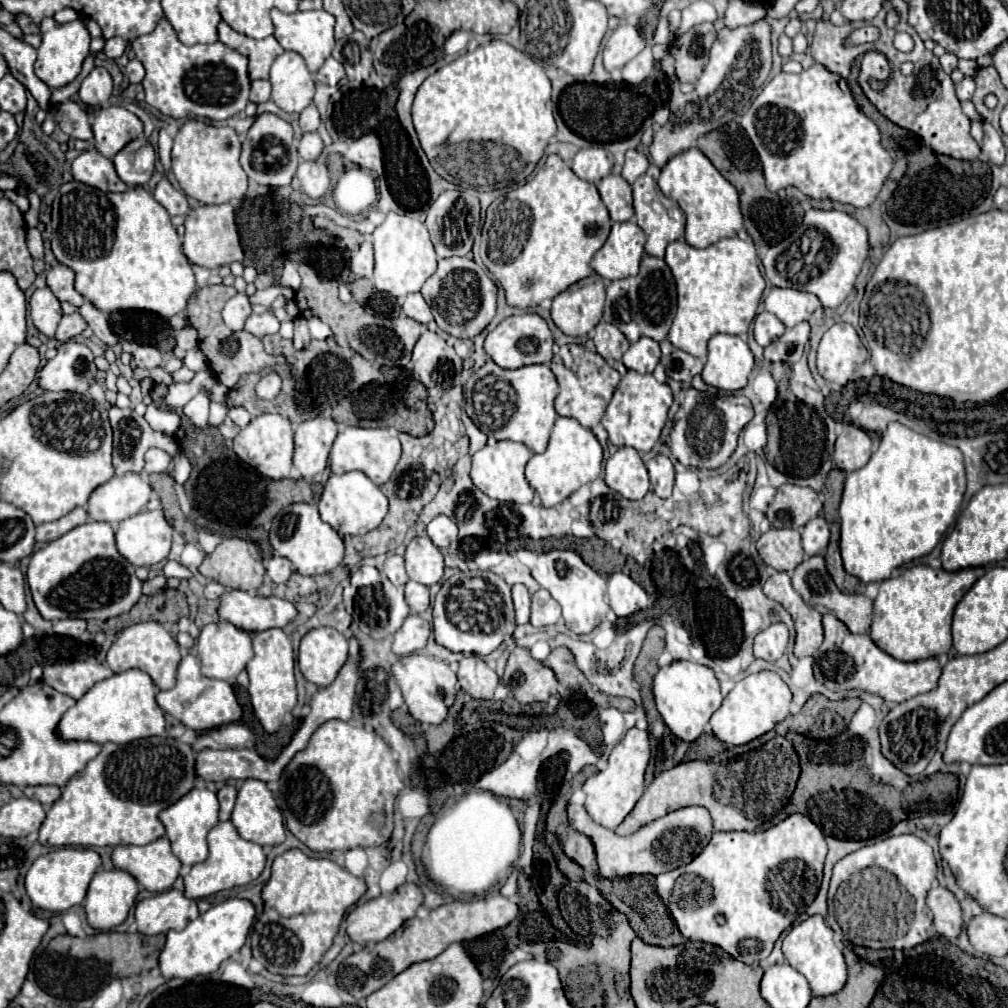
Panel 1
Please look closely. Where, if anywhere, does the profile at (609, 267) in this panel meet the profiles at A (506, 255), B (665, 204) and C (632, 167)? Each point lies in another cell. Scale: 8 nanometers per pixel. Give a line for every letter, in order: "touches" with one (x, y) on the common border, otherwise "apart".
A: touches (599, 249)
B: touches (643, 231)
C: apart

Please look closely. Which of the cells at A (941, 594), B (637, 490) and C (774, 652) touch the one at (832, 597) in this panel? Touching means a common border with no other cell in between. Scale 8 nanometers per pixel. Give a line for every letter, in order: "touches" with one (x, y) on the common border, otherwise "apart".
A: touches (872, 615)
B: apart
C: apart

